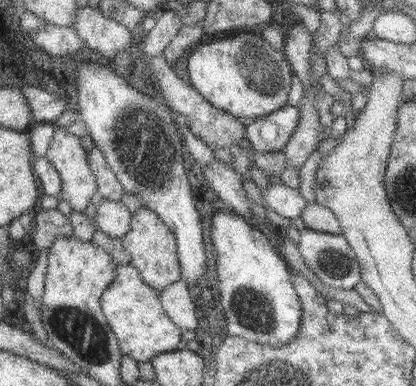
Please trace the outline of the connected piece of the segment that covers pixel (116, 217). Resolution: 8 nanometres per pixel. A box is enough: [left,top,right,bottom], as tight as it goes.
[96,199,132,239]

